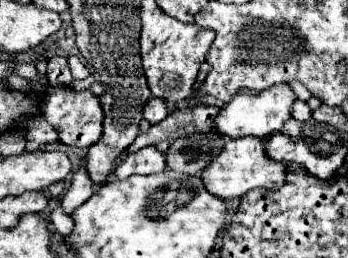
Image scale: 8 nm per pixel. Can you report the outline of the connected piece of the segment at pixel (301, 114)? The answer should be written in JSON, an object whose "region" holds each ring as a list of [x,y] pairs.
{"region":[[[296,100],[292,107],[293,118],[300,121],[307,121],[312,117],[312,111],[306,103],[301,100]]]}

